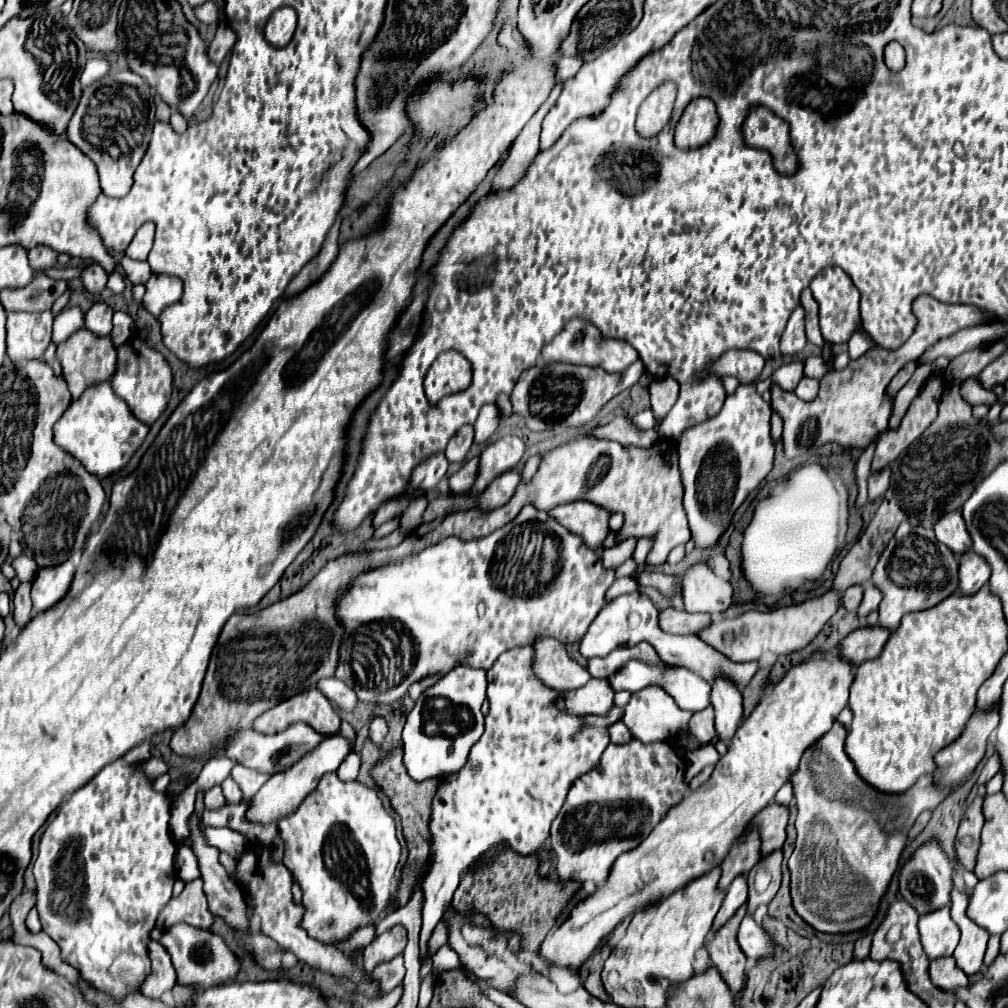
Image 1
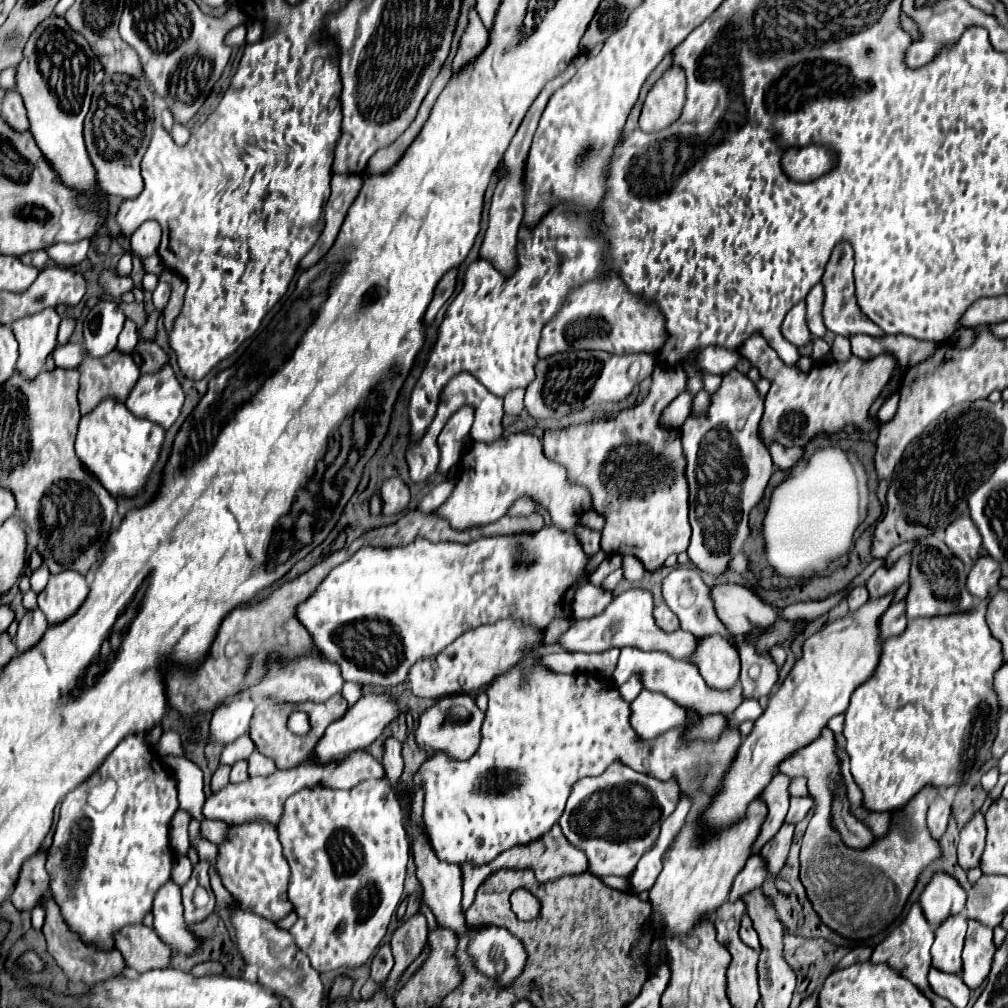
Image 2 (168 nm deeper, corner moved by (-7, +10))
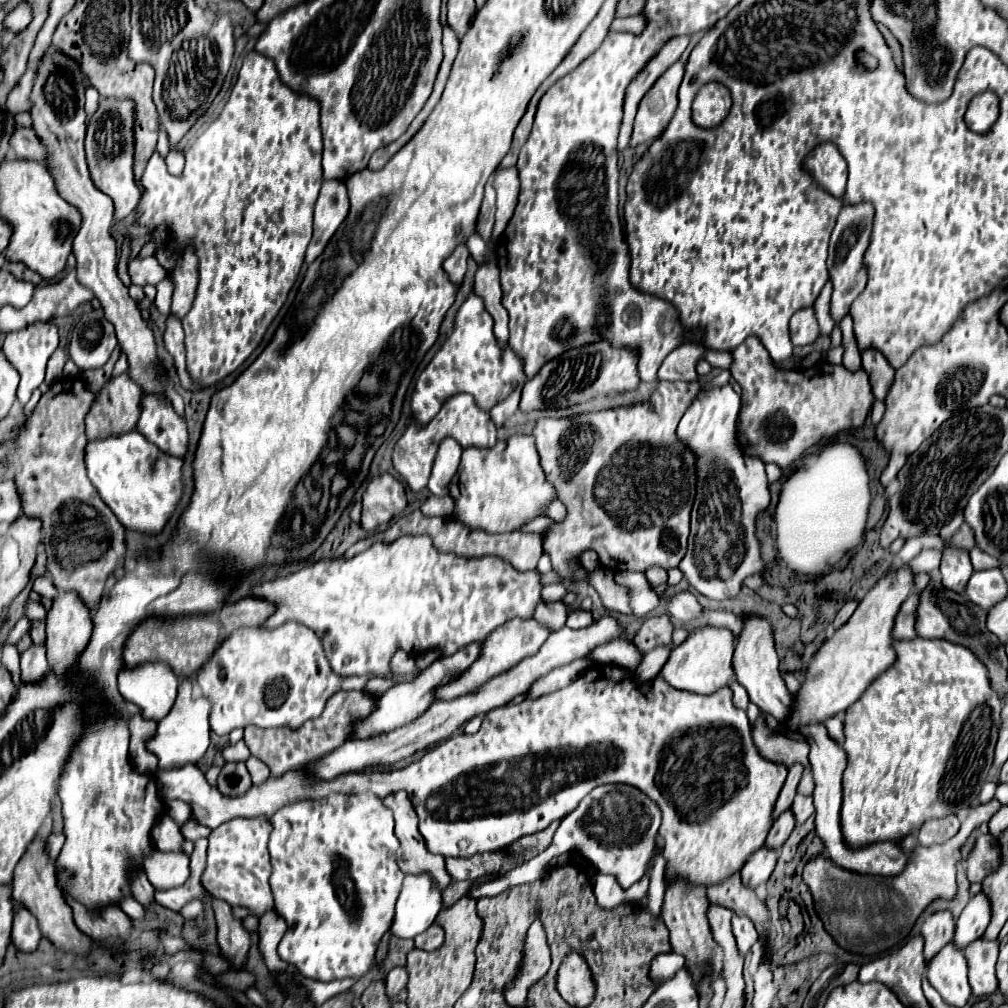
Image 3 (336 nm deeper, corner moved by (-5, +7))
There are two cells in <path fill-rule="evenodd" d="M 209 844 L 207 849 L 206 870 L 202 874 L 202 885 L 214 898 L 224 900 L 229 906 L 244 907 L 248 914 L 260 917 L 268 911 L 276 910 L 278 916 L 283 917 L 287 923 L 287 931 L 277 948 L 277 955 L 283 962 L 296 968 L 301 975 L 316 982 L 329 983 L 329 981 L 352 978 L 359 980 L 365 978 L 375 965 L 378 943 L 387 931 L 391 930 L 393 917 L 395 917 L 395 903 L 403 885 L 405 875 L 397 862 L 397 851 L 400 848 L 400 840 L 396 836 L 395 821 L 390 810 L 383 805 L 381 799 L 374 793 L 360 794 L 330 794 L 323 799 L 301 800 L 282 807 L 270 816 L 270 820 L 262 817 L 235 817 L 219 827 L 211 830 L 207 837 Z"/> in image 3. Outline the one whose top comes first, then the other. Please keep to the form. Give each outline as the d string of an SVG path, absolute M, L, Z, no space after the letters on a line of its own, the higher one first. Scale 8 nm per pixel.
M334 793L323 799L290 803L271 815L269 821L272 824L267 844L272 864L269 885L276 913L287 923L277 955L316 982L365 978L375 965L378 943L391 930L395 903L405 878L398 867L400 840L390 810L374 793Z
M235 817L211 830L207 837L206 870L202 874L204 888L214 898L224 900L229 906L244 907L255 917L275 910L274 894L269 885L272 864L267 847L271 832L272 824L262 817Z

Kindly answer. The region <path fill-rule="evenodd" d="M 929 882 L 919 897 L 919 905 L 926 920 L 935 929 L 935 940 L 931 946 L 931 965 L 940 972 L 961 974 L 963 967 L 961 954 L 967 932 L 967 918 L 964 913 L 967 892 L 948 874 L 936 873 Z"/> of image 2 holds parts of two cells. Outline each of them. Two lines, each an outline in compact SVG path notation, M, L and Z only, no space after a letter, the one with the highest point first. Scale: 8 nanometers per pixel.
M936 873L919 897L919 905L932 928L965 911L967 892L952 876Z
M964 912L949 916L937 925L934 944L931 946L932 967L948 974L962 973L961 954L966 932L967 918Z

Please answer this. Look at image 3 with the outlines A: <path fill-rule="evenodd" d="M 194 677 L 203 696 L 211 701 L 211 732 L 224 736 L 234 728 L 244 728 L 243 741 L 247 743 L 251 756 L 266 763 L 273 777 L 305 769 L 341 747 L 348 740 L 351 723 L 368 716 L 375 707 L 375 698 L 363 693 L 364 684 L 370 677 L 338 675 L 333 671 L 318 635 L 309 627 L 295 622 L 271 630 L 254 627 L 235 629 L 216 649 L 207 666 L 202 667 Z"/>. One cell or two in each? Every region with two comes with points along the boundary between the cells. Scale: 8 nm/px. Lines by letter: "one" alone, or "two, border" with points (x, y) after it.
A: two, border (362, 690), (334, 692), (319, 715), (296, 727), (248, 724), (244, 728)

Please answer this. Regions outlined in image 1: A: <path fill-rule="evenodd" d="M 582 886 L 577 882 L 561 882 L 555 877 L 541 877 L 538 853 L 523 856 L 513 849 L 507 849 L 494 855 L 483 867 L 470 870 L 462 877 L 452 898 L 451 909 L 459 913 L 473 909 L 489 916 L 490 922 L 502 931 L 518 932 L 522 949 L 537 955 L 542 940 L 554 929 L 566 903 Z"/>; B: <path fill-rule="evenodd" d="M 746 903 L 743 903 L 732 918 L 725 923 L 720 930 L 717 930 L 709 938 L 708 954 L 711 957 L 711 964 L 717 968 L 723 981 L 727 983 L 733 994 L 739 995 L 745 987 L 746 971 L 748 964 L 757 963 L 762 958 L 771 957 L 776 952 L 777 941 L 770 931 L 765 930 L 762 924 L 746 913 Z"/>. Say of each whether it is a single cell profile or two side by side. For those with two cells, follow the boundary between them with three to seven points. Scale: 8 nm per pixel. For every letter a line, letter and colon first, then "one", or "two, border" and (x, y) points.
A: one
B: two, border (747, 914), (738, 925), (736, 933), (737, 944), (743, 952), (747, 964)

